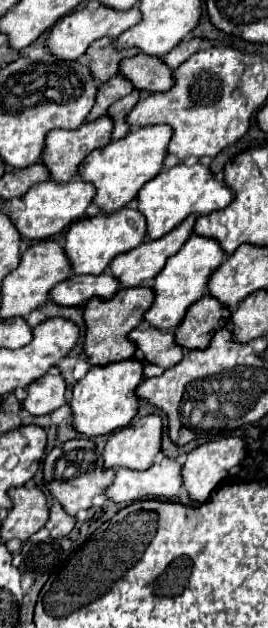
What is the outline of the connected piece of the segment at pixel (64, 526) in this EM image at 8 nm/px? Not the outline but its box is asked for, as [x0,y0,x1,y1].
[46,500,76,538]

